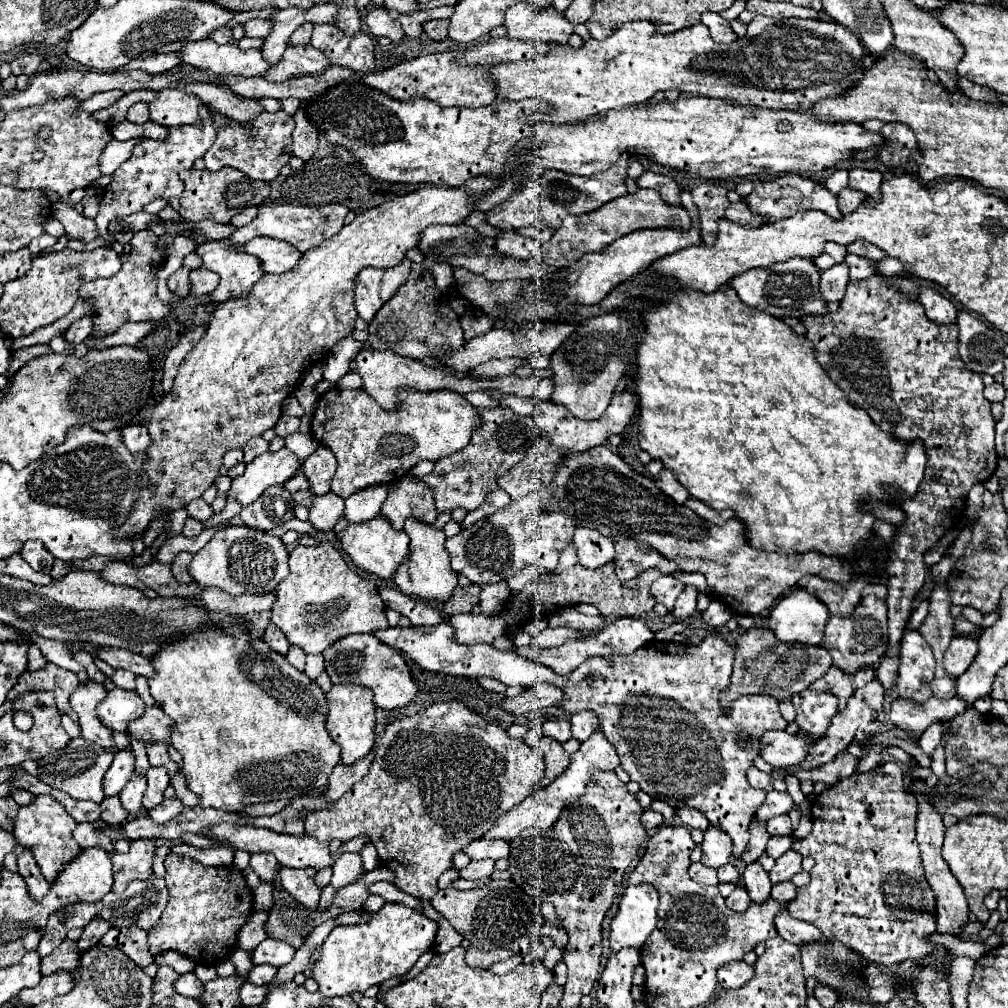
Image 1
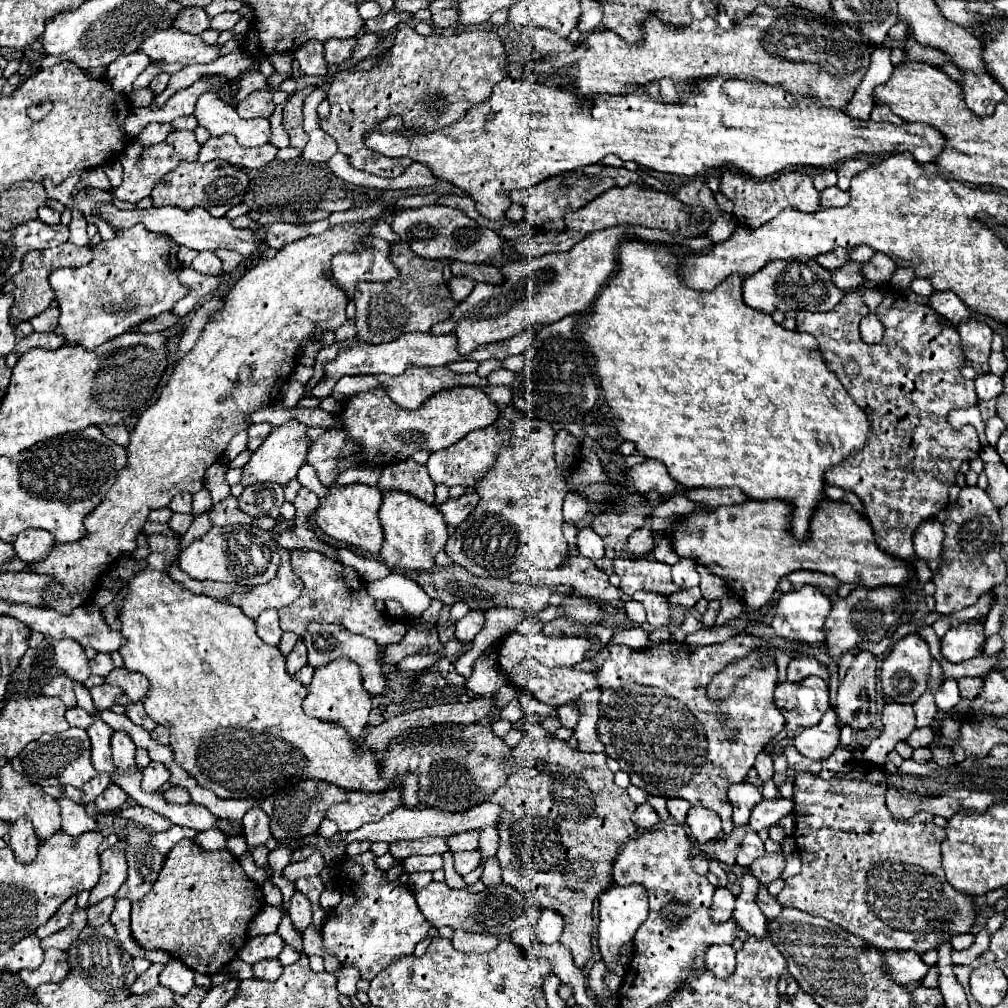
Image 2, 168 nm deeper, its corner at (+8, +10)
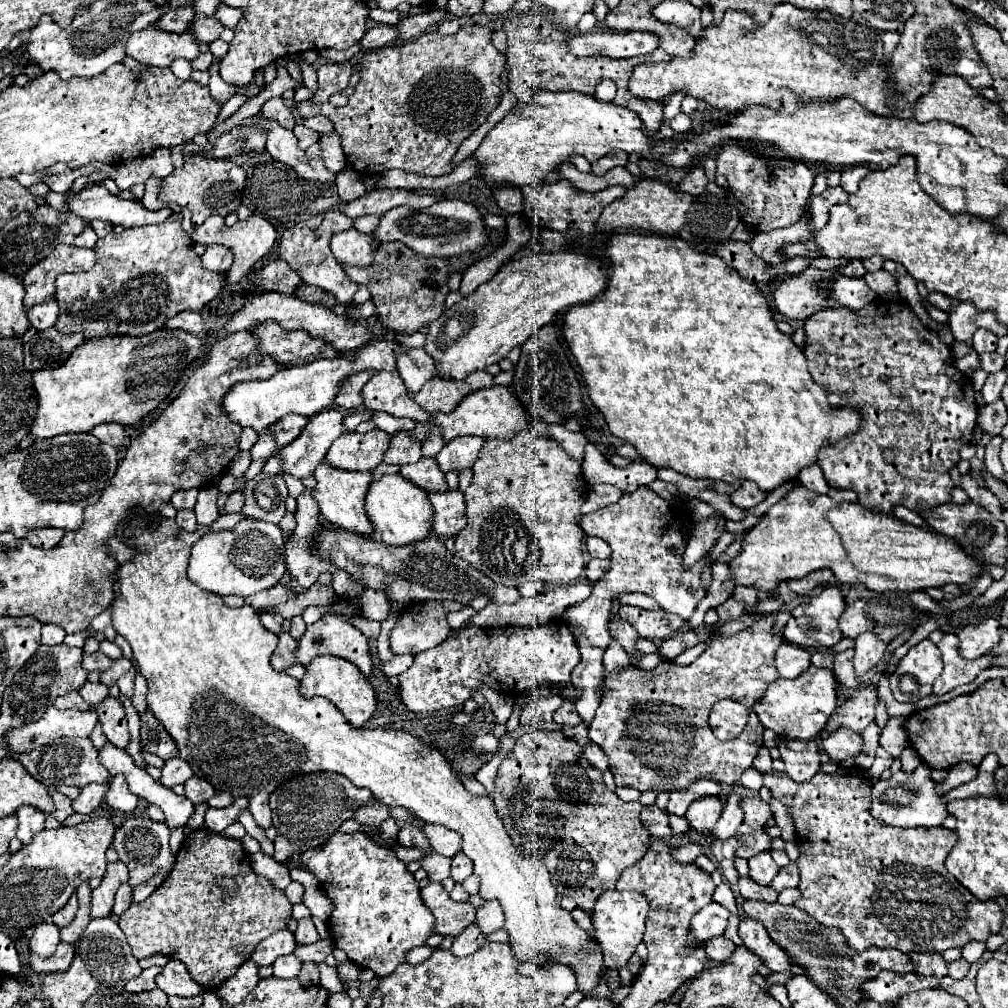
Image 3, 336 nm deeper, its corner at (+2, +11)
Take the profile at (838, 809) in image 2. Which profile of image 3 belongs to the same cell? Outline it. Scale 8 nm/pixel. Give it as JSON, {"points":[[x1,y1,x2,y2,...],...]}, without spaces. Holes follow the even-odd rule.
{"points":[[768,771,764,773,764,787,770,789,772,797,778,799,780,803,784,803,788,809,790,809,790,815,794,819,794,827,796,827,796,843,798,843,798,849,800,849,800,861,798,863,798,869,800,869,800,893,802,893,802,899,796,903,800,909,804,909,806,913,810,913,820,925,826,925,826,927,836,927,840,929,840,933,844,935,846,943,862,953,864,949,868,947,880,947,880,949,886,949,886,947,894,947,894,949,900,949,902,953,912,953,912,951,936,951,936,953,944,953,946,949,950,947,956,947,956,949,962,949,966,943,970,941,986,941,988,935,992,933,1000,933,1000,929,1004,927,1004,915,1002,915,1002,909,1000,905,990,899,990,901,978,901,966,887,962,887,944,867,944,859,946,855,952,851,952,847,958,843,958,833,952,831,952,829,946,829,946,827,930,827,930,829,894,829,894,827,886,827,886,825,878,825,878,821,874,821,868,813,868,807,870,807,870,783,866,777,858,775,858,773,852,773,852,771,844,771,844,773,822,773,818,771,808,783,796,783,792,781,786,773,778,773,778,771]]}

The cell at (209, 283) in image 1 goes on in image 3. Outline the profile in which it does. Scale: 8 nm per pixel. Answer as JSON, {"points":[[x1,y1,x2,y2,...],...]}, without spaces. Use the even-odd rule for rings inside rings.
{"points":[[208,245,202,255,202,265,210,271,226,273,232,265,232,251,226,245]]}

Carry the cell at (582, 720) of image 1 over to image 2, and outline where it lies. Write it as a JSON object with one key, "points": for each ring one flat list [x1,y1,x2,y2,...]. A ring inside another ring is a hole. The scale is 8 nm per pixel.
{"points":[[564,704,564,706,560,706,558,708,558,718,560,718,560,722,566,728,574,730,574,726,578,722,578,706,576,704]]}

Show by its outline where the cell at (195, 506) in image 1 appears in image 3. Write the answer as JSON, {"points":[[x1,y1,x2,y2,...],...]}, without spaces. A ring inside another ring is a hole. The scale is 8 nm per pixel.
{"points":[[178,489,174,495,172,495,172,505,180,511,180,509,194,509,194,503,196,503,196,495,198,495,198,489]]}

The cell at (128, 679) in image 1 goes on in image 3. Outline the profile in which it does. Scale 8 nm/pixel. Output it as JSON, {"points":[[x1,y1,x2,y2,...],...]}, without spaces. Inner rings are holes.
{"points":[[96,651,96,653,84,653,84,659,82,659,82,667,86,671,102,671,106,667,112,665,112,659,106,657,102,651]]}

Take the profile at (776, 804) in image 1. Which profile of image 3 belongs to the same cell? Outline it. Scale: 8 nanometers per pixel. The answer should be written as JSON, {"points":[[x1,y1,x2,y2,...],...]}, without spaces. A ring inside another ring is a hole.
{"points":[[730,793,724,803,724,811,718,819,718,823,710,829,710,835,714,839,730,839,742,825,742,809,738,805,738,799,742,799,740,793]]}

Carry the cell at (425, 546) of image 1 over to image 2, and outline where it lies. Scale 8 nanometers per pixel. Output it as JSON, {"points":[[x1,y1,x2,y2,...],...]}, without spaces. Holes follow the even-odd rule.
{"points":[[402,492,384,494,380,508,380,524,384,528,384,544,380,550,380,560,388,564,392,570,414,570,414,572,430,572,434,568,436,552,444,550,448,540,448,530,442,514,436,506,420,502,416,496,408,496]]}

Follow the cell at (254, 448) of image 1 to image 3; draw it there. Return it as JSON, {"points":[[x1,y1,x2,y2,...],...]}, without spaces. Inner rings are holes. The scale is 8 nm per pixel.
{"points":[[286,415,286,417,282,417,278,423,272,425,276,445,278,447,290,445,302,433,306,423,308,423,308,417,302,417,302,415]]}

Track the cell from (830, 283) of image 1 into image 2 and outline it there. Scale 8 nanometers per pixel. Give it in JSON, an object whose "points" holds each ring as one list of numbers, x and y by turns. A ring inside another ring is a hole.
{"points":[[848,260,840,268,834,268,830,274,832,274,834,286,838,286,840,290,850,290,850,288,856,288,858,284,866,282,864,276,860,274,860,264,854,260]]}

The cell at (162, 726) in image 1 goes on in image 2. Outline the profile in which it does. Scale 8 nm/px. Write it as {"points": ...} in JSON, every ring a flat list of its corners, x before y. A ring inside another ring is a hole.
{"points":[[114,668,112,674,106,676,106,682,112,686,120,686,124,690,122,698,120,698,120,706,128,706,132,702,144,702,148,696,148,680,138,674,138,672,130,672,126,668]]}

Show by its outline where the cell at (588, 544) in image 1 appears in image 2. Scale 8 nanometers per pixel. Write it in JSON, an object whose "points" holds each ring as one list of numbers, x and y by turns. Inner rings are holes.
{"points":[[590,526,582,528,576,538,578,538,578,550,582,556,592,560,598,560,604,556,604,540]]}

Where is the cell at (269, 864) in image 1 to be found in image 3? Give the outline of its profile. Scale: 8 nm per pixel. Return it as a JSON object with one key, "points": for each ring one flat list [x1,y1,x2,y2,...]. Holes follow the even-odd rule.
{"points":[[260,791,260,793,250,797,250,813,254,815,254,819,260,827,268,829,272,825,270,807,268,807,268,793,266,791]]}

